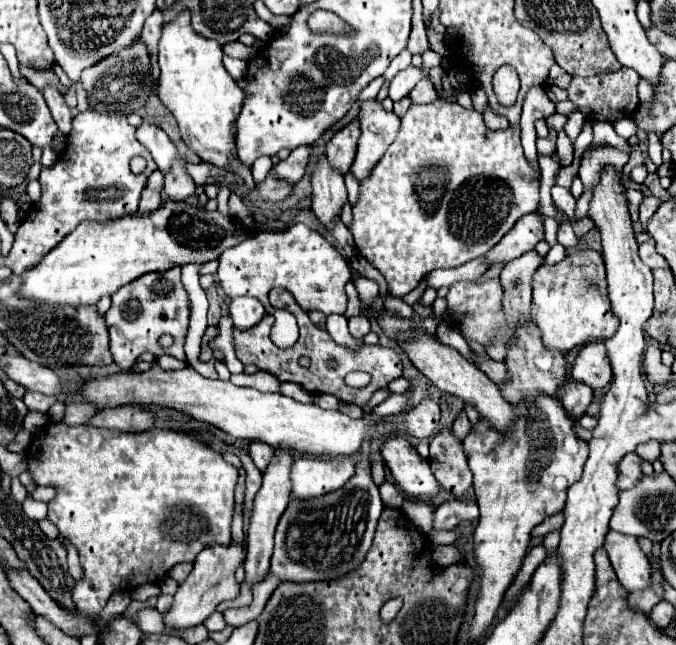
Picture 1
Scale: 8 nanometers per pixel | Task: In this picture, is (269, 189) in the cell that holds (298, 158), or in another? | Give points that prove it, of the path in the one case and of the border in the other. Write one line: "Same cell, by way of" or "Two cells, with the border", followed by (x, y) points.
Two cells, with the border (269, 174), (272, 177), (275, 177), (276, 179), (283, 181), (285, 184), (293, 185)

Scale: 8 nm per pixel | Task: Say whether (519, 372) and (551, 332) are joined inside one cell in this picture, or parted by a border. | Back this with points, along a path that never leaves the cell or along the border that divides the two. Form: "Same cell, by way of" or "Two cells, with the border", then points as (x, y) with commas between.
Two cells, with the border (530, 319), (533, 320), (533, 322), (538, 326), (544, 347), (546, 347), (546, 349), (549, 349), (551, 352), (560, 352), (566, 355)

